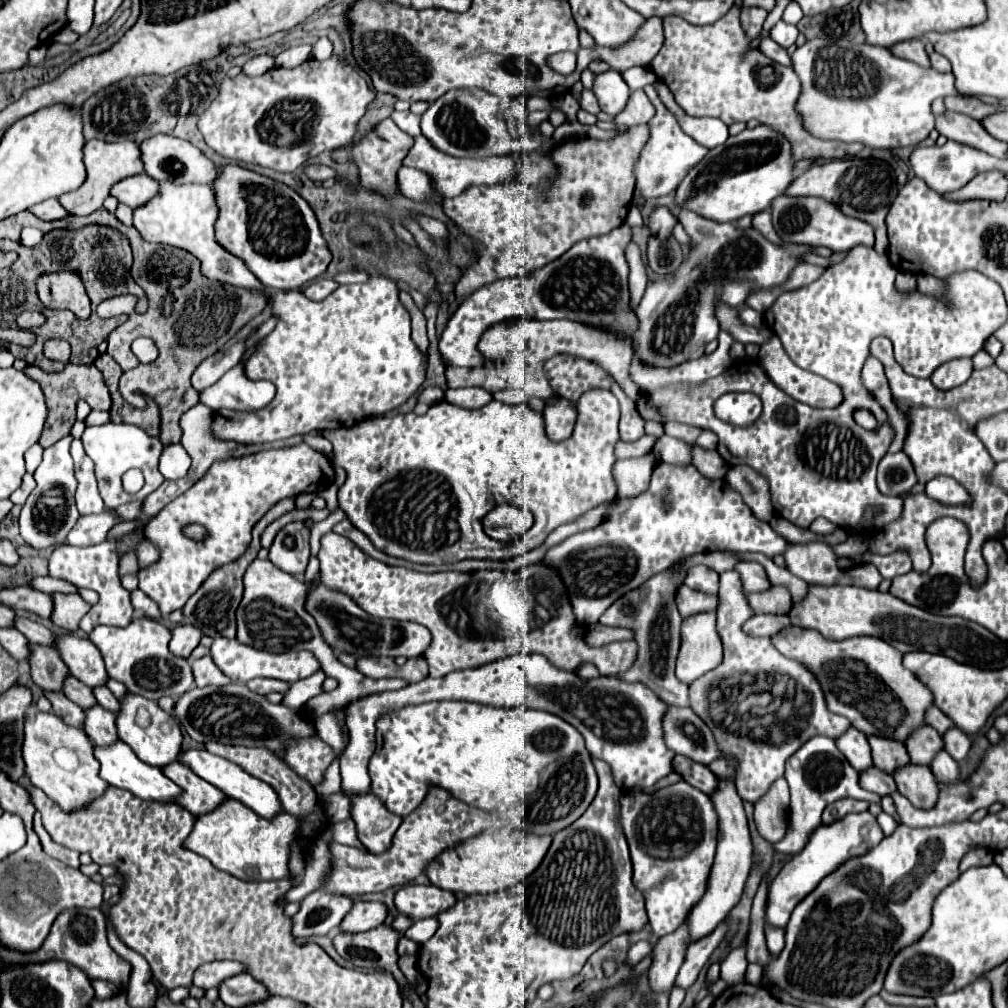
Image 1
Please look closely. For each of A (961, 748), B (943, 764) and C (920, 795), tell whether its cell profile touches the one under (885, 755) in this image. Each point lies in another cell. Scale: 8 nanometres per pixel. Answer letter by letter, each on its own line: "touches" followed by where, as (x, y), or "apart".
A: apart
B: apart
C: touches (901, 767)

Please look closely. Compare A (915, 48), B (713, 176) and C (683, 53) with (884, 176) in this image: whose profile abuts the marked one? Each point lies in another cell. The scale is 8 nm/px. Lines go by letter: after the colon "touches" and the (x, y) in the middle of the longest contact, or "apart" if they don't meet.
A: apart
B: touches (789, 185)
C: touches (838, 158)

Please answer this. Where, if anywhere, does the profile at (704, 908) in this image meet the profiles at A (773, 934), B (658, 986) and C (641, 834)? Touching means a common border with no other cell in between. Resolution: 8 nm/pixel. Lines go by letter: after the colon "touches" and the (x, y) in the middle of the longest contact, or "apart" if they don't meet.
A: apart
B: touches (687, 932)
C: touches (713, 859)

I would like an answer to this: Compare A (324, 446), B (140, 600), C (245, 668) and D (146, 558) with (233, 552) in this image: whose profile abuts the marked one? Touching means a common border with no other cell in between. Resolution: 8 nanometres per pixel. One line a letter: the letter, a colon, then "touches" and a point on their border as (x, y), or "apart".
A: touches (315, 449)
B: touches (154, 601)
C: apart
D: touches (158, 553)

